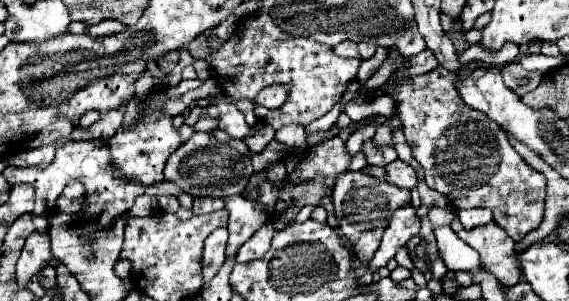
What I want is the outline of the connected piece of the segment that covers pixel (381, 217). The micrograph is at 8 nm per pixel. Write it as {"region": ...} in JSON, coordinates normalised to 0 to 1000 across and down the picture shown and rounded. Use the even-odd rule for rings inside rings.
{"region":[[[638,565],[603,571],[599,585],[592,585],[589,625],[585,625],[585,678],[589,678],[589,718],[596,731],[596,757],[617,797],[627,850],[638,870],[649,870],[656,857],[656,837],[663,831],[663,811],[670,804],[670,784],[677,764],[673,744],[687,724],[691,698],[701,684],[712,684],[719,671],[722,671],[719,631],[705,631],[694,611],[663,598]],[[641,738],[663,738],[666,751],[659,751],[652,764],[631,764]]]}

